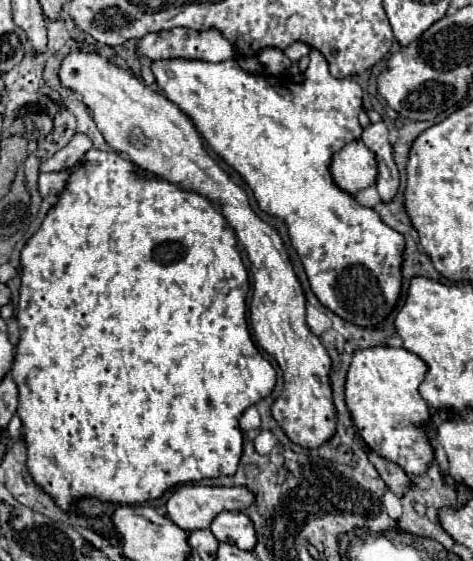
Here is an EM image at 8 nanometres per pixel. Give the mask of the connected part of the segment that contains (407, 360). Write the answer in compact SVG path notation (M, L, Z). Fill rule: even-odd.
M379 345L379 347L355 351L349 371L347 371L347 381L345 381L345 403L351 411L351 417L353 417L353 423L359 431L359 435L369 445L369 449L373 449L381 457L397 463L399 467L403 467L409 477L425 473L429 461L433 459L433 449L431 449L431 445L425 437L425 429L423 429L423 423L427 423L429 415L431 415L429 405L419 395L419 385L421 385L423 377L425 377L425 363L415 353L411 353L403 347Z

